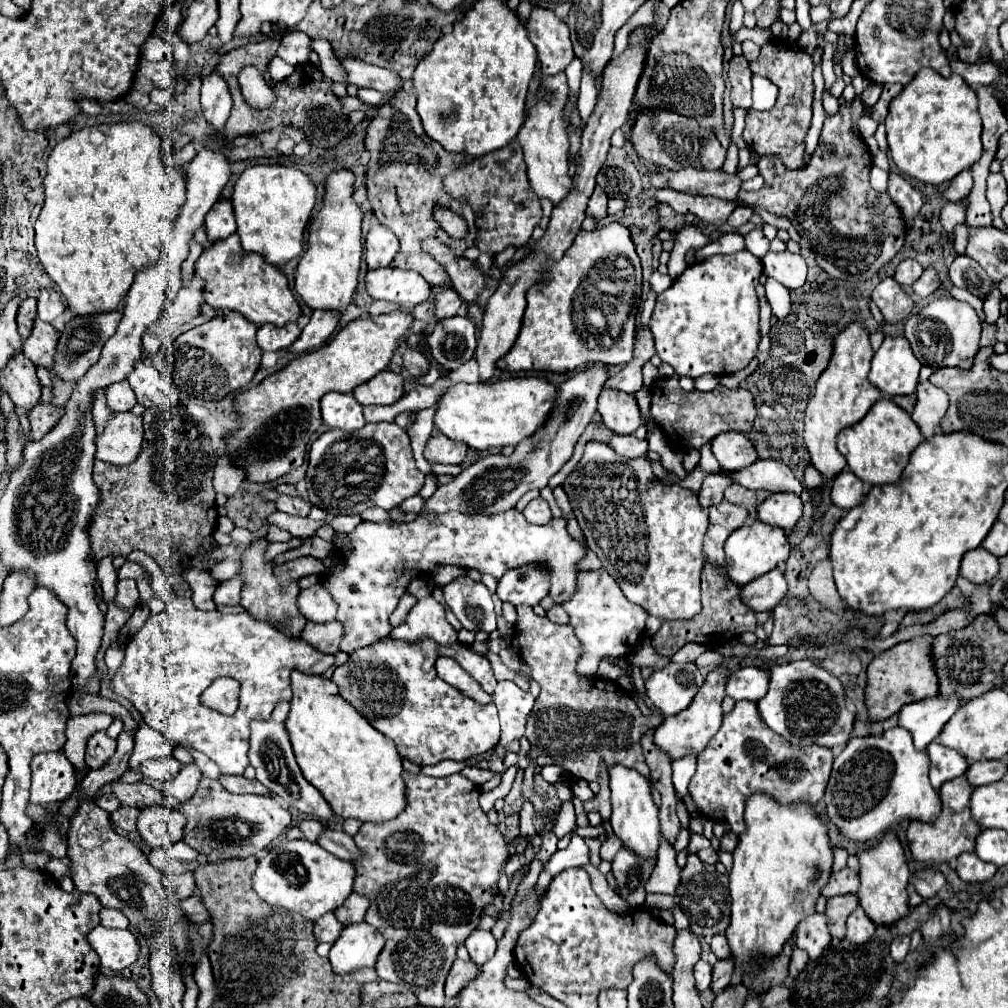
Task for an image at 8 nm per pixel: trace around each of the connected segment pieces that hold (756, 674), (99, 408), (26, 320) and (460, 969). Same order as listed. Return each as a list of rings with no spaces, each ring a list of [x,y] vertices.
[[[743,667],[731,673],[727,681],[727,695],[735,701],[759,701],[769,689],[769,675],[761,667]]]
[[[97,391],[95,393],[95,401],[93,401],[93,419],[95,419],[95,425],[97,425],[97,433],[103,431],[103,427],[109,421],[111,413],[113,411],[105,403],[105,391]]]
[[[27,297],[21,301],[21,307],[17,311],[17,331],[25,339],[29,337],[29,331],[33,329],[33,319],[37,317],[37,301],[33,297]]]
[[[455,961],[449,975],[447,975],[447,983],[445,983],[445,995],[447,999],[455,999],[461,993],[461,987],[465,987],[465,983],[469,983],[469,979],[477,977],[479,967],[475,967],[473,963],[465,963],[465,961]]]

